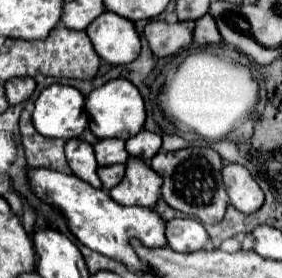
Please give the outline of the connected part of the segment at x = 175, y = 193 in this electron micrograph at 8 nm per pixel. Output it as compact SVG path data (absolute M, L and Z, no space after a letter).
M185 147L169 153L159 151L149 165L163 177L161 195L171 207L189 213L201 219L203 223L219 223L223 219L225 209L229 205L229 195L223 183L223 157L215 149Z

